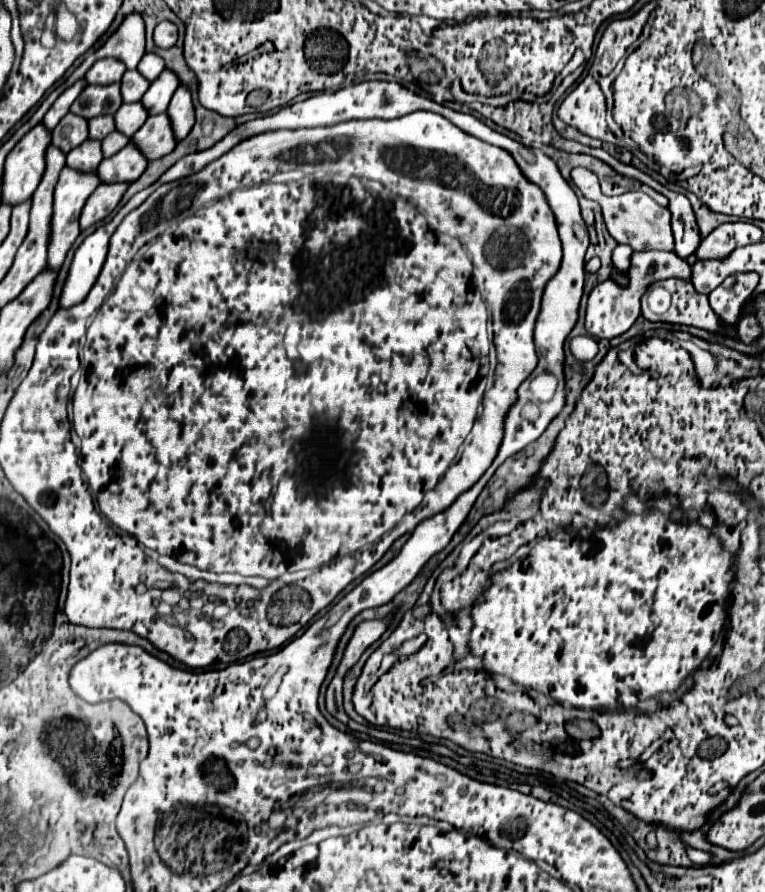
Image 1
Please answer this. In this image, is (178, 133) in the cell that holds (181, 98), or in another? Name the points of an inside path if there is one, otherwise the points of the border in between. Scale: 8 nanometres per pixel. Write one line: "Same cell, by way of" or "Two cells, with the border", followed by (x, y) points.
Same cell, by way of (180, 116)

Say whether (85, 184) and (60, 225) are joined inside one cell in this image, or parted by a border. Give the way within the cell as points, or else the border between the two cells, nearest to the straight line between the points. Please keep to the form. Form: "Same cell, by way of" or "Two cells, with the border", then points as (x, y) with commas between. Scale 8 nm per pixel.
Same cell, by way of (71, 202)

